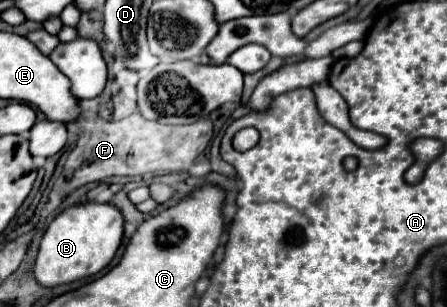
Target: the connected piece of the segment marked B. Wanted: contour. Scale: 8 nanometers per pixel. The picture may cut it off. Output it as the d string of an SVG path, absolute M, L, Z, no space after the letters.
M81 203L65 209L47 227L35 261L35 279L41 287L57 287L91 277L115 257L123 237L123 215L107 203Z

